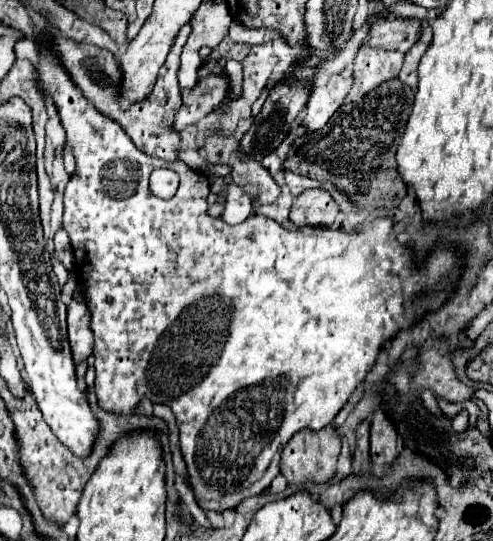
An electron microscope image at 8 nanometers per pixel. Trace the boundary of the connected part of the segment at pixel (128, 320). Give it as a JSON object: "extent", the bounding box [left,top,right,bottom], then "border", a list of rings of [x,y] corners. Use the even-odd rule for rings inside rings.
{"extent":[36,32,464,510],"border":[[[40,32],[36,38],[36,46],[38,46],[38,70],[36,70],[36,84],[38,84],[38,92],[40,94],[44,94],[46,98],[50,98],[52,102],[54,102],[54,106],[56,106],[56,110],[58,110],[58,114],[60,114],[60,120],[62,120],[62,126],[66,128],[66,134],[68,134],[68,138],[66,138],[66,146],[72,150],[72,154],[76,156],[76,172],[72,174],[72,178],[70,178],[70,182],[68,182],[68,186],[66,186],[66,192],[64,192],[64,230],[68,232],[68,236],[70,236],[70,242],[72,242],[72,248],[74,248],[74,258],[78,258],[78,282],[80,282],[80,286],[84,288],[84,292],[86,292],[86,296],[90,296],[90,304],[88,304],[88,308],[90,308],[90,312],[92,312],[92,332],[94,332],[94,356],[96,356],[96,394],[98,394],[98,402],[100,402],[100,406],[104,406],[104,410],[108,410],[108,412],[116,412],[116,414],[130,414],[130,412],[134,412],[134,408],[138,406],[138,400],[140,400],[140,396],[148,396],[154,404],[156,402],[162,402],[162,404],[166,404],[166,406],[170,406],[172,408],[172,412],[174,412],[174,416],[176,416],[176,424],[178,424],[178,430],[180,430],[180,444],[182,444],[182,454],[184,454],[184,460],[186,460],[186,466],[188,466],[188,474],[190,474],[190,482],[192,482],[192,488],[194,488],[194,496],[196,496],[196,502],[198,502],[198,506],[200,508],[208,508],[208,510],[226,510],[226,508],[234,508],[240,500],[244,500],[244,498],[250,498],[250,496],[256,496],[256,494],[260,494],[260,492],[264,492],[268,486],[270,486],[270,482],[278,476],[278,472],[280,472],[280,454],[282,454],[282,448],[288,444],[288,440],[298,432],[298,430],[302,430],[302,428],[310,428],[310,430],[320,430],[320,428],[324,428],[326,424],[330,424],[332,420],[334,420],[334,416],[340,412],[340,408],[348,402],[348,398],[352,396],[352,392],[358,388],[358,384],[360,382],[364,382],[364,378],[368,376],[368,372],[374,368],[374,362],[376,362],[376,358],[378,358],[378,354],[380,354],[380,350],[382,350],[382,346],[386,344],[386,342],[390,342],[398,332],[402,332],[402,330],[406,330],[406,328],[410,328],[412,324],[418,324],[422,318],[426,318],[426,314],[430,312],[436,312],[436,310],[440,310],[450,298],[452,298],[452,294],[454,294],[454,290],[456,290],[456,286],[458,286],[458,282],[460,282],[460,278],[462,278],[462,272],[464,272],[464,254],[460,252],[460,250],[456,250],[456,248],[436,248],[424,262],[416,262],[414,260],[414,252],[406,246],[406,244],[400,244],[398,240],[396,240],[396,236],[394,236],[394,220],[392,218],[376,218],[376,220],[372,220],[370,224],[364,224],[360,230],[356,230],[356,232],[352,232],[352,234],[346,234],[346,232],[342,232],[342,230],[332,230],[332,228],[324,228],[324,226],[306,226],[306,228],[298,228],[298,230],[284,230],[280,224],[276,224],[274,220],[270,220],[270,218],[266,218],[266,216],[260,216],[260,214],[252,214],[252,216],[248,216],[242,224],[236,224],[236,226],[232,226],[232,224],[228,224],[228,222],[224,222],[220,216],[210,216],[208,214],[208,204],[206,204],[206,196],[208,196],[208,176],[204,174],[204,172],[200,172],[200,170],[192,170],[192,168],[188,168],[182,160],[176,160],[176,162],[166,162],[160,158],[152,158],[152,156],[148,156],[148,154],[144,154],[142,150],[138,150],[136,148],[136,144],[132,142],[132,138],[128,138],[128,134],[120,128],[120,124],[116,124],[116,122],[112,122],[110,118],[106,118],[104,114],[100,114],[96,108],[94,108],[94,104],[82,94],[82,90],[74,84],[74,80],[72,80],[72,76],[68,74],[68,70],[62,66],[62,62],[60,62],[60,58],[58,58],[58,54],[56,54],[56,50],[54,50],[54,42],[52,42],[52,36],[48,34],[48,32]],[[156,168],[170,168],[170,170],[174,170],[178,176],[180,176],[180,186],[178,186],[178,192],[176,192],[176,196],[172,196],[170,200],[162,200],[162,198],[156,198],[150,190],[148,190],[148,178],[150,178],[150,174],[152,174],[152,170],[156,170]],[[106,300],[112,300],[112,304],[106,304]]]}

